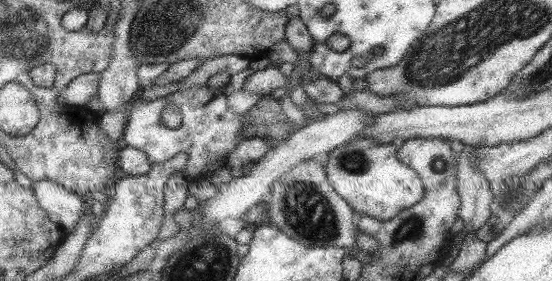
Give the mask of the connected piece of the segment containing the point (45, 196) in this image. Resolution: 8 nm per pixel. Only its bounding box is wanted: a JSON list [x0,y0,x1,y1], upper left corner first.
[33,181,87,234]

